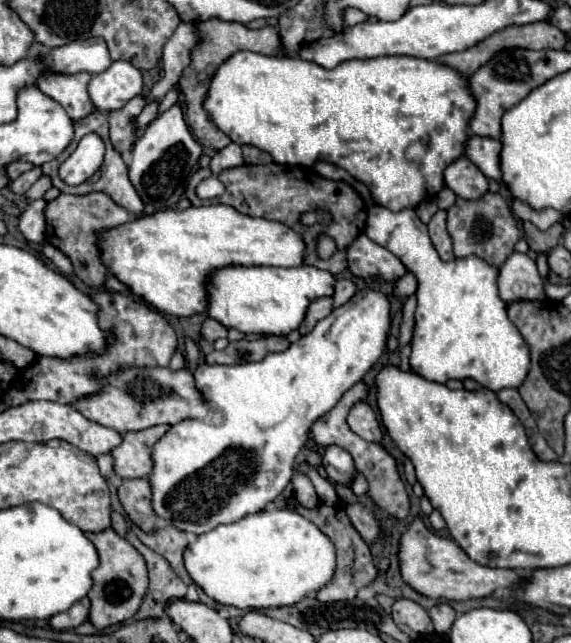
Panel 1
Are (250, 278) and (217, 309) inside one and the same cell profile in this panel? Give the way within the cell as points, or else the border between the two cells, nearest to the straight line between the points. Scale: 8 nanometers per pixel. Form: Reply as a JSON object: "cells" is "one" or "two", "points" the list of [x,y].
{"cells":"one","points":[[216,308]]}

